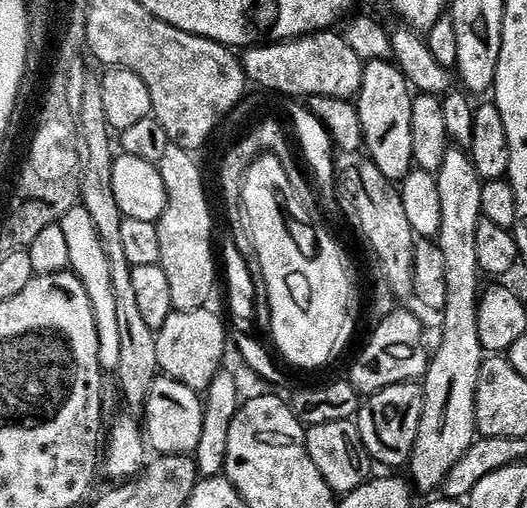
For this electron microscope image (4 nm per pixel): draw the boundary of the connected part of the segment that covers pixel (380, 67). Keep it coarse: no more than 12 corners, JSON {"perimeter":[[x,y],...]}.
{"perimeter":[[364,64],[355,104],[387,180],[413,169],[413,91],[398,64]]}

